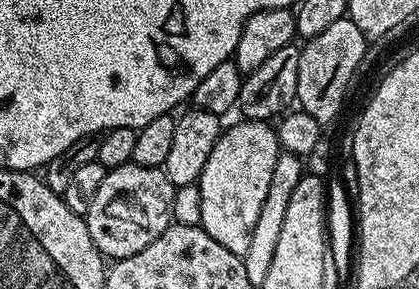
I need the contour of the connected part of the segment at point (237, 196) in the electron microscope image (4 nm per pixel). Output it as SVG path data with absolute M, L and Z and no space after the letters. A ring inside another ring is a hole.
M249 119L239 122L231 129L229 126L219 137L216 147L212 147L212 155L208 155L208 163L204 163L204 171L196 184L200 191L202 229L212 235L220 247L228 247L228 251L242 257L248 251L264 195L268 195L268 183L280 146L277 132L267 122Z

